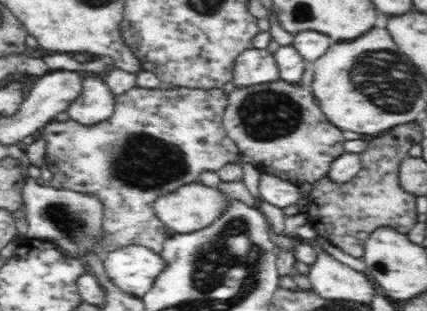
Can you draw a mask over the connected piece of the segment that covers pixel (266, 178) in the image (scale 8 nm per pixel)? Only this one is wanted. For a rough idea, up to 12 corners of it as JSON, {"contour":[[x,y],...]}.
{"contour":[[261,172],[258,190],[267,202],[305,213],[307,199],[291,181]]}

